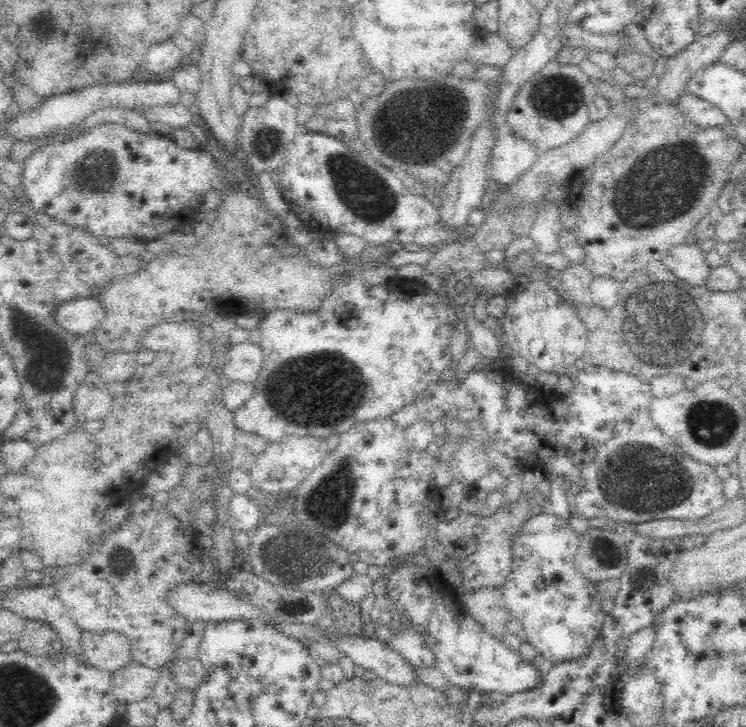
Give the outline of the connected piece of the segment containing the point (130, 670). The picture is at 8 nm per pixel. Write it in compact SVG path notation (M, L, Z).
M130 662L111 675L111 689L116 698L128 703L152 695L159 674L152 668Z

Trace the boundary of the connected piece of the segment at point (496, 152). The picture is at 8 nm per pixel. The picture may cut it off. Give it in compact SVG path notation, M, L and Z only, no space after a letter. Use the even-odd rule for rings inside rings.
M508 126L502 127L498 134L500 134L498 142L492 147L490 154L490 177L494 178L497 184L512 184L528 170L529 166L532 166L539 153L538 146L524 139L518 133L514 133Z

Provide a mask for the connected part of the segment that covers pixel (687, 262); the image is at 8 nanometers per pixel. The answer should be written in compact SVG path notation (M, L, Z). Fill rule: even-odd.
M696 244L674 246L666 252L664 265L676 278L692 287L702 287L711 269L705 261L705 252Z

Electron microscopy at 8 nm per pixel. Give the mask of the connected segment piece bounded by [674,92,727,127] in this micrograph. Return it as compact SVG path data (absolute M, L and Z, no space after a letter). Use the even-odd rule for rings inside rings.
M684 93L676 101L676 109L686 115L696 126L700 127L724 127L727 124L727 118L716 106L698 99L694 94Z

